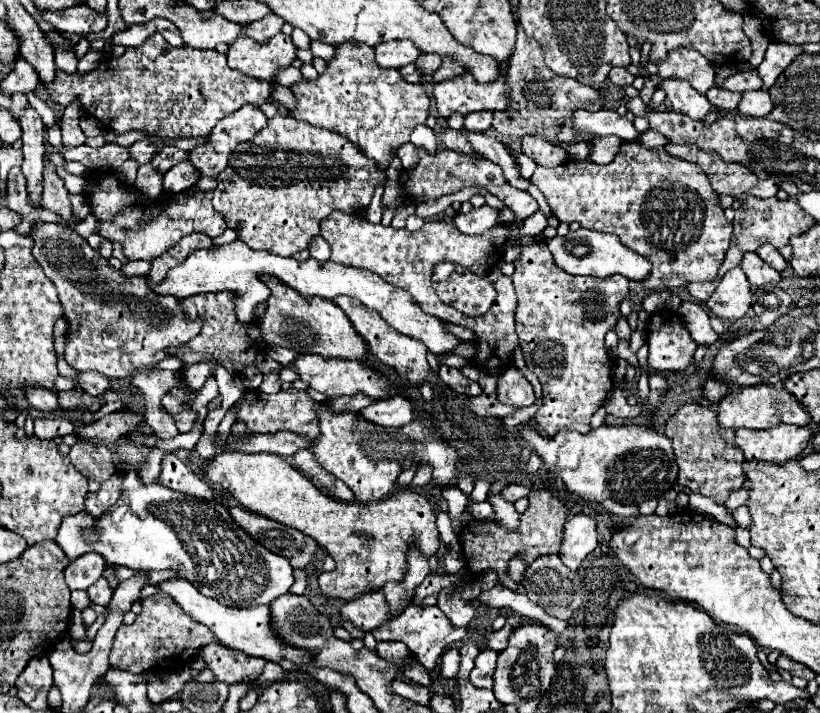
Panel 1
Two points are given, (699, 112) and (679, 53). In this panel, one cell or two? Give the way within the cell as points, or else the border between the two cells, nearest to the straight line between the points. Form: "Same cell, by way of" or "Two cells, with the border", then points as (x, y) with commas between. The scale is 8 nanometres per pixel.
Two cells, with the border (658, 79), (669, 77), (684, 79), (690, 83), (692, 88), (695, 88), (695, 91), (706, 95)

